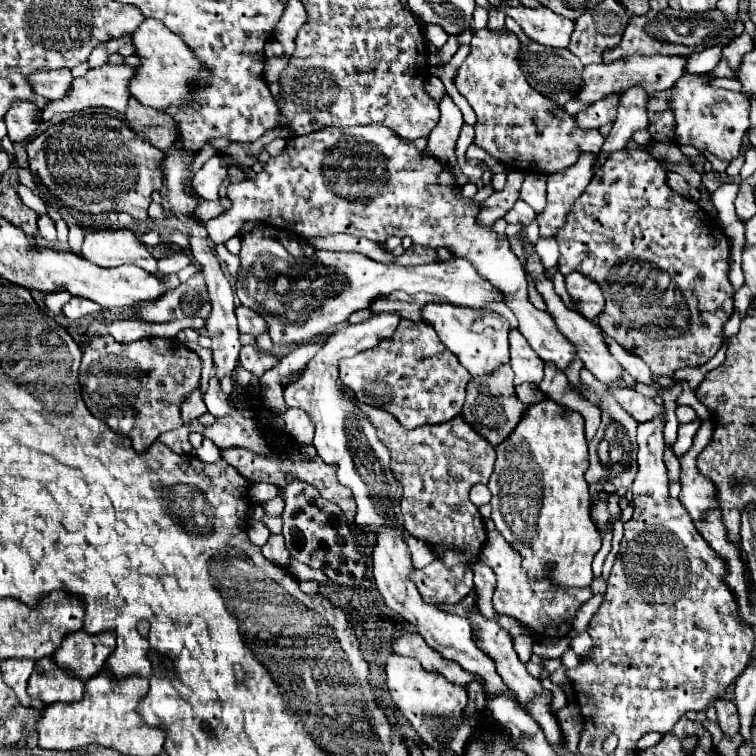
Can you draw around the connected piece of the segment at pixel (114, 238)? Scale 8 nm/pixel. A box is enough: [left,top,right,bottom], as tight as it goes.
[82,226,156,272]

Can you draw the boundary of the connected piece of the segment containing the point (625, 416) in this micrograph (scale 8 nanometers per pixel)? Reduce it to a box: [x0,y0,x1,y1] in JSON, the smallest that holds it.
[580,368,638,490]

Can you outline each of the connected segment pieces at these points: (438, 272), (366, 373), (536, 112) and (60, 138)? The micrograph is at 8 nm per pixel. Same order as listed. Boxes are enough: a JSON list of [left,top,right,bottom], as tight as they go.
[[258,252,504,346],[338,320,470,428],[456,30,604,174],[26,114,164,220]]

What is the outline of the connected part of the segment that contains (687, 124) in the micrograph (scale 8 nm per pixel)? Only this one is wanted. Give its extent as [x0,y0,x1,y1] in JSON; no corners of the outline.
[672,74,750,162]

